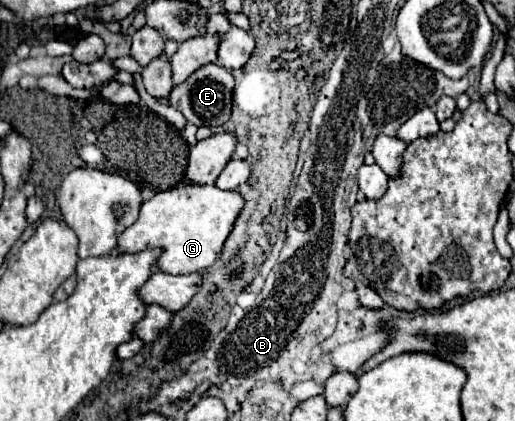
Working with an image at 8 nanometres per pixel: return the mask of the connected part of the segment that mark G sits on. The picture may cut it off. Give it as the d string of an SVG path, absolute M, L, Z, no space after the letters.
M179 184L171 190L157 192L151 200L141 204L139 218L117 240L117 254L135 254L143 250L161 250L155 268L165 274L201 272L219 258L221 246L233 228L237 214L245 200L237 192L219 190L211 186Z

